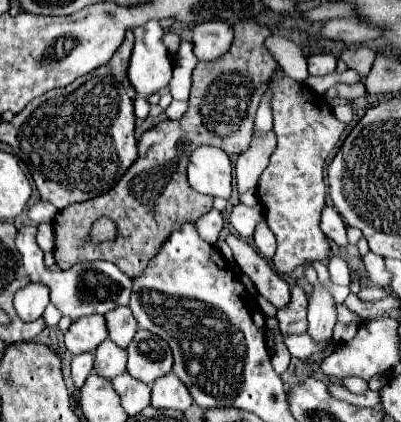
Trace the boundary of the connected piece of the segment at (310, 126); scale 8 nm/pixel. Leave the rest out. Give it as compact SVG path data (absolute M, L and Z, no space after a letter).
M286 74L272 82L272 116L274 116L274 134L276 134L276 150L270 156L268 166L258 178L258 202L264 208L264 218L270 230L276 234L278 250L272 258L272 266L278 272L288 272L304 262L324 262L330 254L330 240L320 232L320 212L326 202L326 186L324 186L324 160L336 146L342 136L346 124L336 120L330 104L318 92L310 90L306 84L300 84Z

